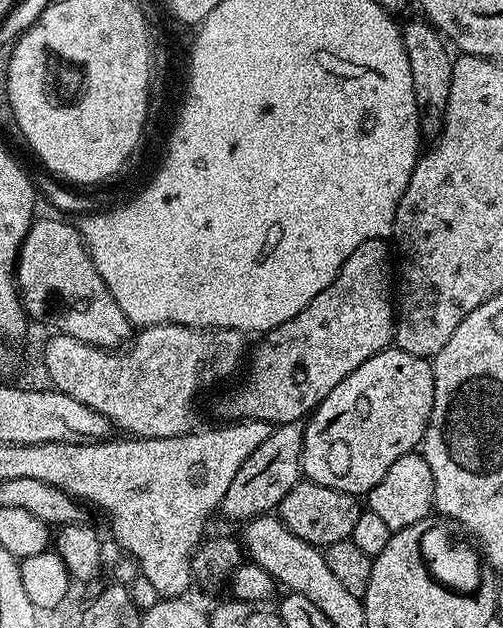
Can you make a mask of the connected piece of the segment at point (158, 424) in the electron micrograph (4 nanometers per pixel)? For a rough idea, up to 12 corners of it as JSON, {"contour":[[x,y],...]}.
{"contour":[[141,328],[121,353],[61,333],[53,390],[139,439],[187,434],[247,336]]}

